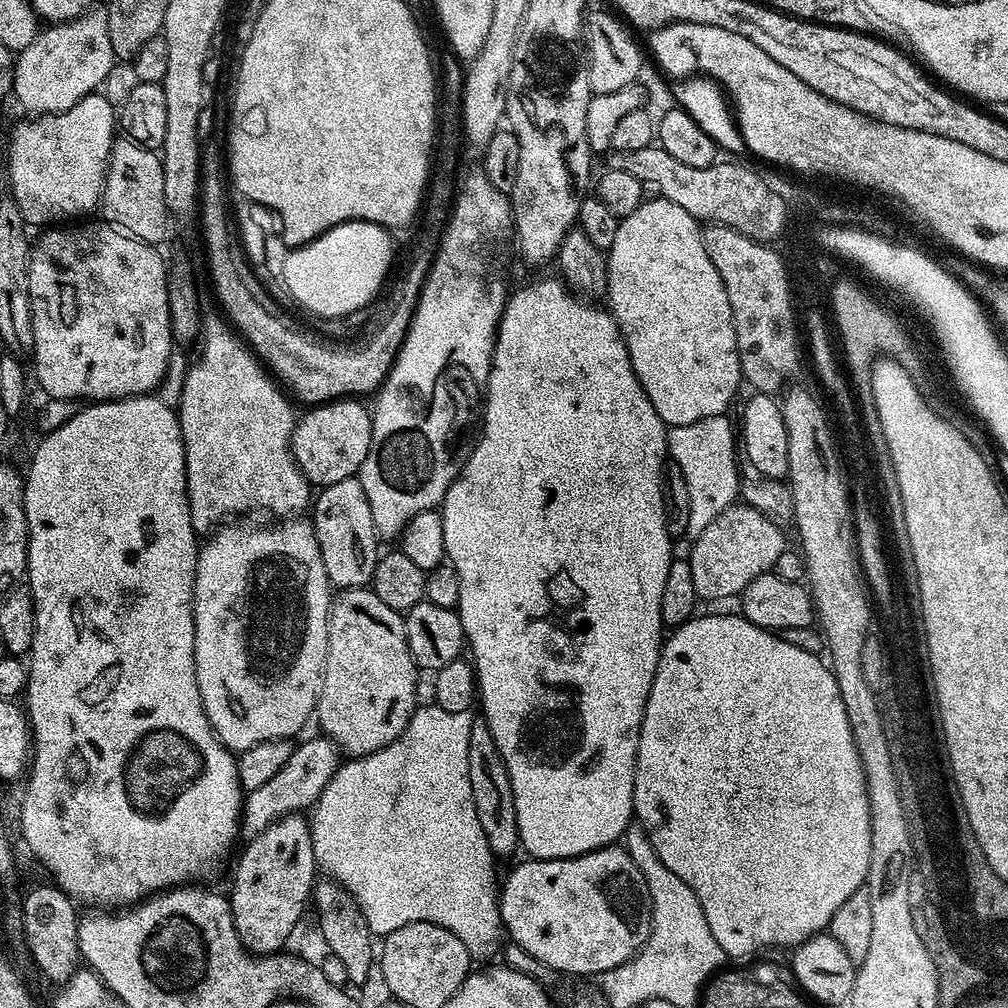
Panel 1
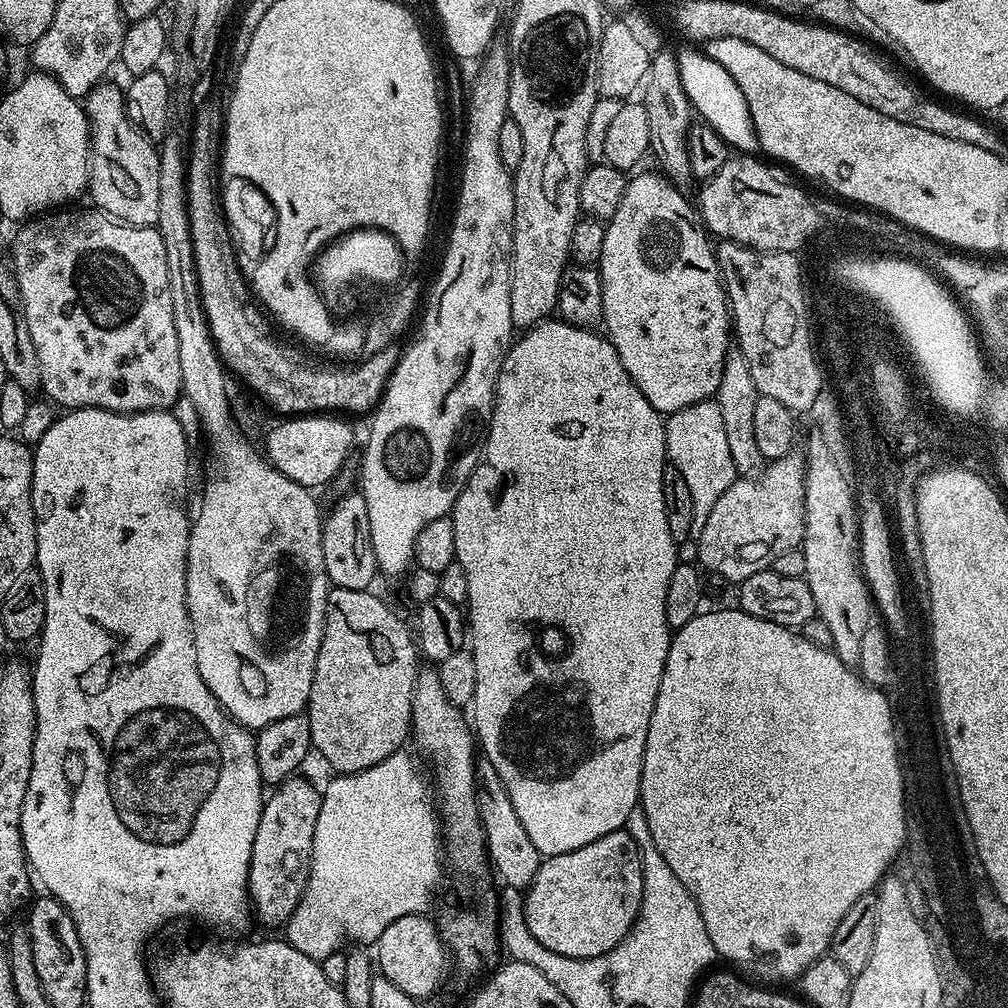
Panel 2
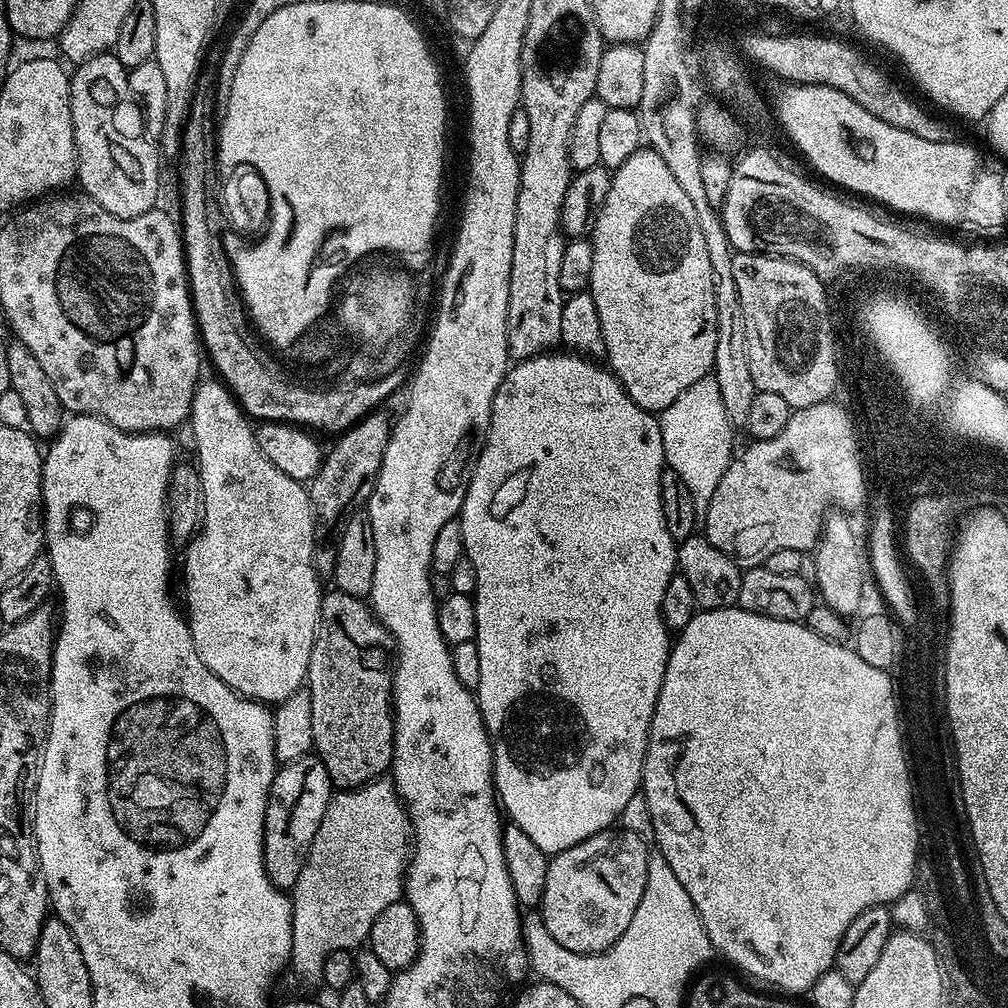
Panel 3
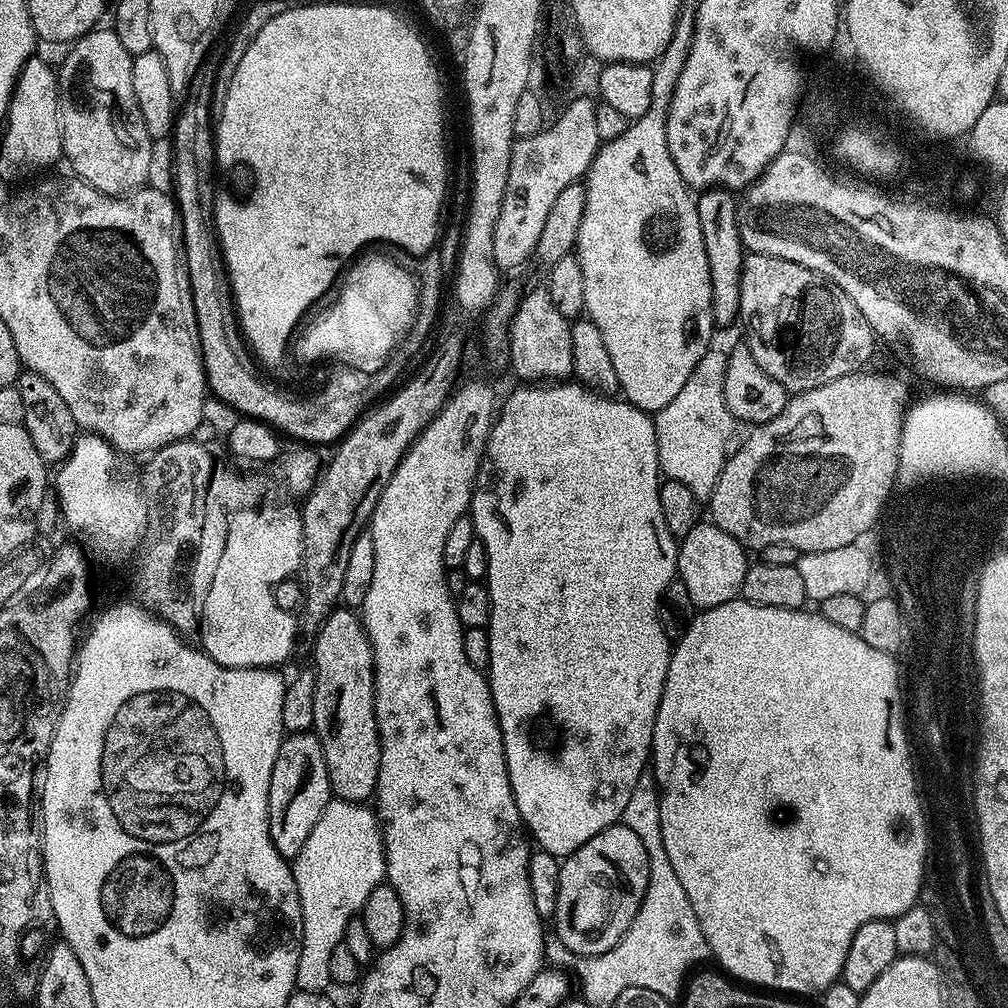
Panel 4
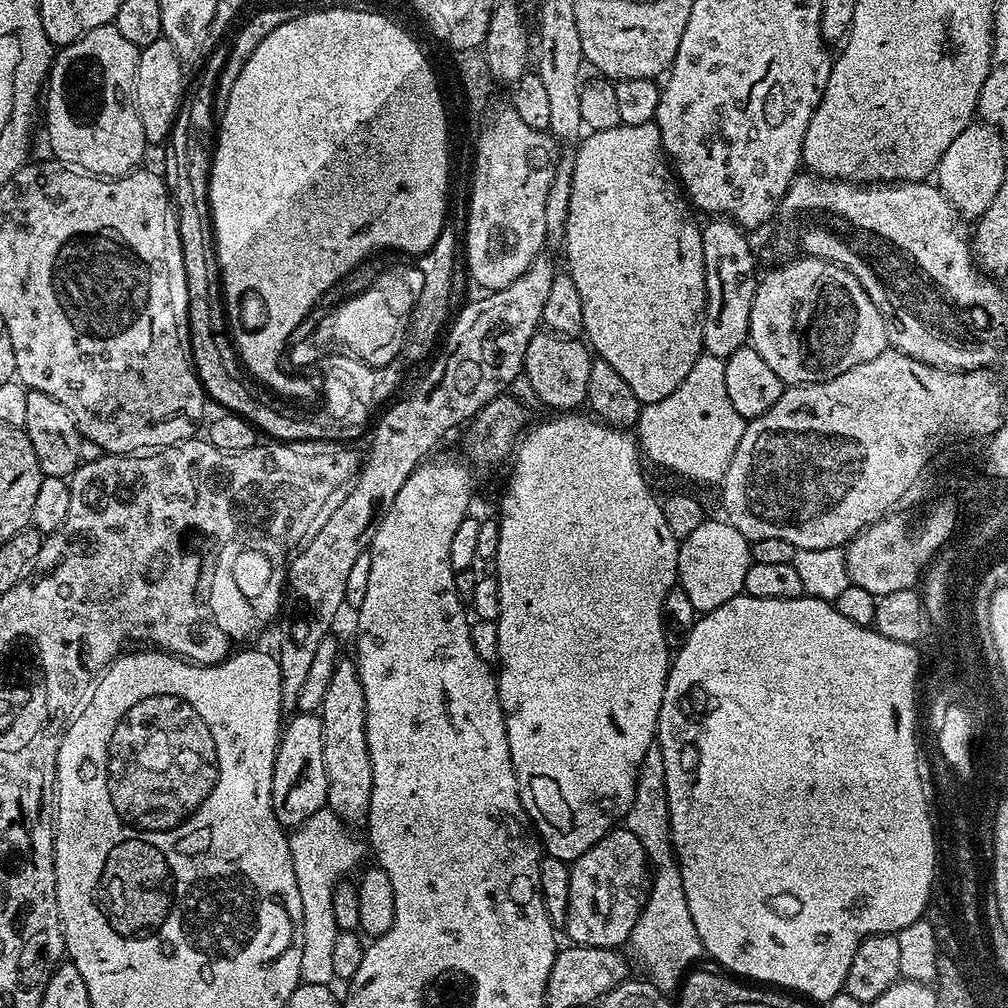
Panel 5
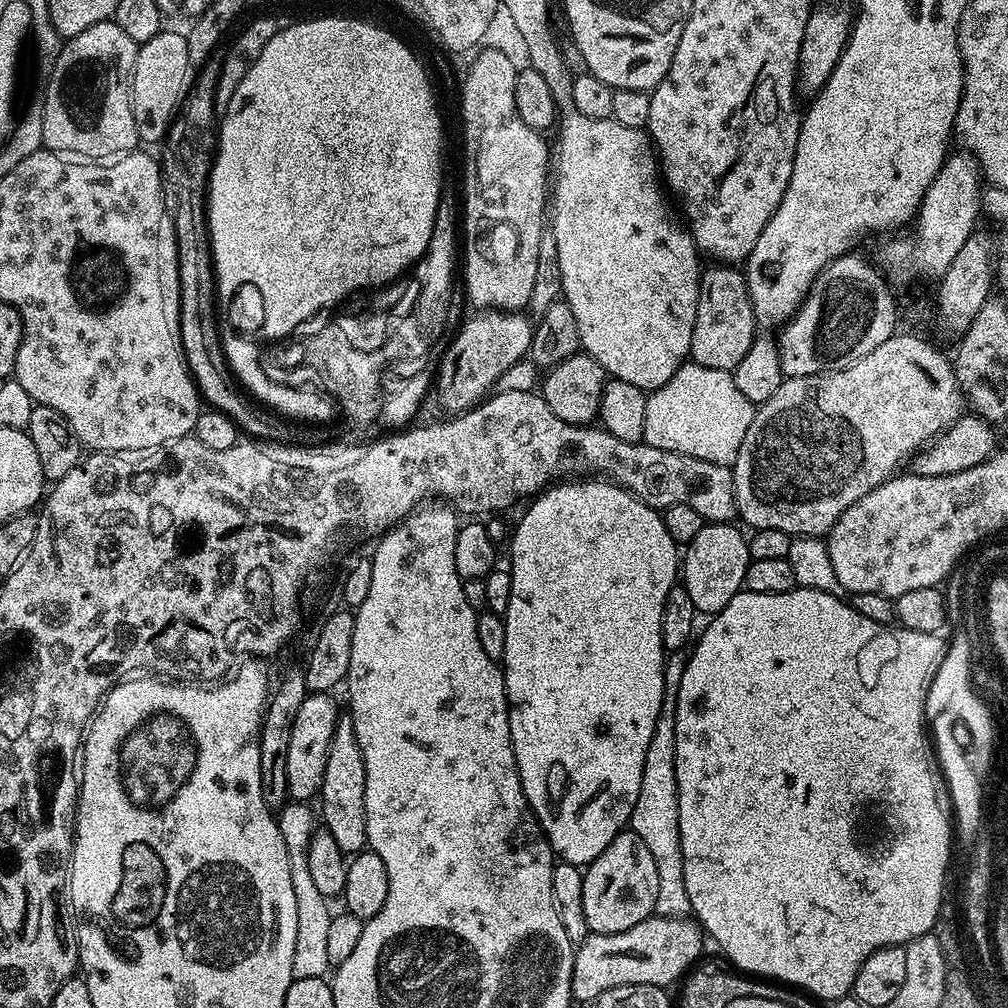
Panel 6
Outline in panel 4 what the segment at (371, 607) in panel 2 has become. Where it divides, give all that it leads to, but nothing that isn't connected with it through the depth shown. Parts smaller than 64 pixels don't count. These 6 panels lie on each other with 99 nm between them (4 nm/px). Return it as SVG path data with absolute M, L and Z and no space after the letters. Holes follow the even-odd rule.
M337 607L316 630L312 644L314 682L314 722L312 728L320 739L326 770L330 778L332 795L338 800L355 804L373 799L380 765L380 735L374 714L374 674L372 673L372 647L364 633L361 617L347 607Z

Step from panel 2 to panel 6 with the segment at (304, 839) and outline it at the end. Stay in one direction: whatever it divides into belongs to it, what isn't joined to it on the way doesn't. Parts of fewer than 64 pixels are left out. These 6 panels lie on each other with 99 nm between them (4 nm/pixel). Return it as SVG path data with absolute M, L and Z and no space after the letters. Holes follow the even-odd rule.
M313 692L302 702L298 718L294 718L290 730L290 750L286 750L286 782L288 794L293 801L308 802L319 793L322 778L326 774L326 758L330 742L334 738L336 722L340 719L341 709L336 709L333 697L327 692Z

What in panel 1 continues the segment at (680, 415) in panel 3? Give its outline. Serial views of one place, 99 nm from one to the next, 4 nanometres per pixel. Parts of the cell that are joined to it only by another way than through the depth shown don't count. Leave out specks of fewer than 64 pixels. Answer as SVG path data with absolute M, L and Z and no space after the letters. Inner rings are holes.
M727 415L715 416L714 418L702 418L698 422L690 422L690 426L678 426L677 428L669 427L668 433L668 456L671 463L682 470L686 477L686 490L690 493L690 526L688 527L688 536L695 538L722 514L722 510L731 508L737 503L740 495L740 480L742 477L741 470L736 469L736 456L738 460L738 432L728 421Z

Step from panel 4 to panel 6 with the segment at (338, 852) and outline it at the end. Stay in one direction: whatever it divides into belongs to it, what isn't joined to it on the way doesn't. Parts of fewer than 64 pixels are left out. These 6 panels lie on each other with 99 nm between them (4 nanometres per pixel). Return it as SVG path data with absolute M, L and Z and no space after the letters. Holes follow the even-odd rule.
M288 802L279 809L278 823L282 830L282 838L286 842L286 850L290 854L290 870L294 878L294 898L298 901L298 942L294 942L295 978L314 978L324 976L330 965L326 958L326 937L330 930L333 913L328 912L329 901L314 887L314 878L308 869L308 843L312 841L312 833L318 824L315 811L308 809L304 802Z

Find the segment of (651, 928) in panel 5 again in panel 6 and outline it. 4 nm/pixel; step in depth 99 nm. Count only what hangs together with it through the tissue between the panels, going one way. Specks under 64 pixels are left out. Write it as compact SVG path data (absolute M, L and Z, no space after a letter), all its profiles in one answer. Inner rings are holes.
M683 651L668 652L664 662L664 694L662 710L654 726L654 738L646 750L646 762L642 770L642 790L638 790L638 802L632 811L631 831L646 842L646 850L654 858L658 870L658 898L656 912L661 916L687 917L692 911L690 894L686 894L686 874L682 866L682 846L678 830L678 782L674 774L674 710L682 670L686 663Z

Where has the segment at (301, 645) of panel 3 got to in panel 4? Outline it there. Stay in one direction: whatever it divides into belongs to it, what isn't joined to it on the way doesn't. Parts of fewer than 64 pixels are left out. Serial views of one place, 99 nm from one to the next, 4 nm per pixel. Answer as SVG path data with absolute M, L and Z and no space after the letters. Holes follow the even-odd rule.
M284 504L281 508L270 507L274 506L244 506L241 512L233 516L231 513L222 558L218 558L218 570L214 570L214 578L200 611L199 647L214 662L227 668L276 668L286 663L296 648L297 617L295 620L286 609L276 605L276 596L272 591L287 576L295 577L300 571L300 560L304 557L304 522L297 505L296 508L292 504Z

